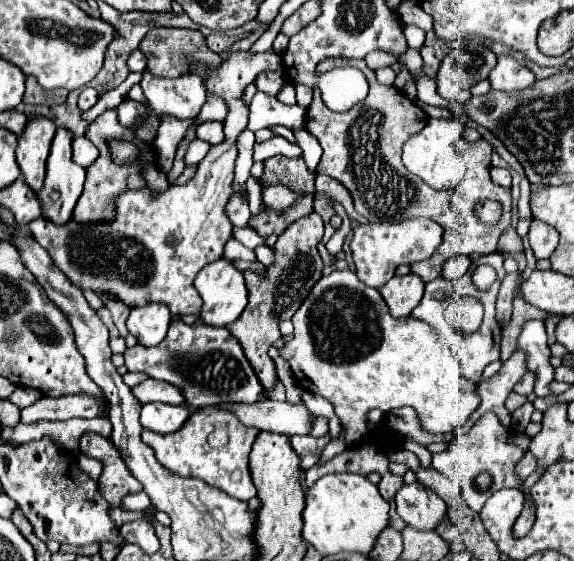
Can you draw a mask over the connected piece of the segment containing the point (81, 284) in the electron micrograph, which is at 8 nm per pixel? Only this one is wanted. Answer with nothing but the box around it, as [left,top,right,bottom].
[28,50,283,316]

